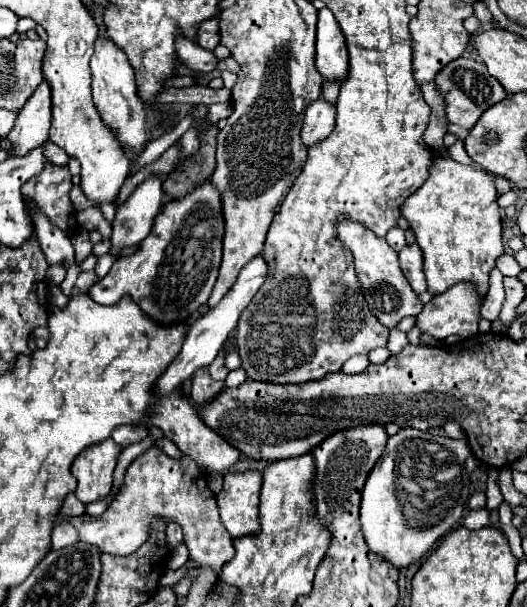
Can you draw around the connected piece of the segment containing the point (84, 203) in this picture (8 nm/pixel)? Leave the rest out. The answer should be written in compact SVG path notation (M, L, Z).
M74 185L70 191L70 199L76 207L76 211L82 211L82 209L88 209L88 207L96 207L98 203L90 203L90 199L86 199L86 195L82 193L80 186Z

